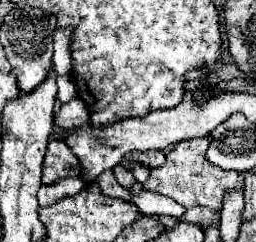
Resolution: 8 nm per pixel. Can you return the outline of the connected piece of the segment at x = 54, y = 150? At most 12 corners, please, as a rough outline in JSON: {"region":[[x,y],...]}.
{"region":[[49,141],[43,183],[79,177],[81,165],[65,143]]}

